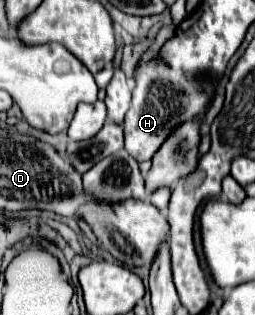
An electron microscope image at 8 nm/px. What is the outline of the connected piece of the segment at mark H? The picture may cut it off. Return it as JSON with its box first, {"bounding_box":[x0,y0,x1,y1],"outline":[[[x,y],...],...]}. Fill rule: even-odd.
{"bounding_box":[124,53,220,161],"outline":[[[160,53],[154,55],[152,61],[140,63],[134,69],[134,89],[132,89],[132,107],[126,113],[124,119],[124,137],[126,137],[126,151],[136,161],[150,161],[168,137],[176,125],[182,125],[184,121],[192,121],[200,115],[204,115],[212,103],[212,97],[216,93],[216,87],[220,79],[216,81],[204,81],[204,85],[194,85],[192,77],[184,77],[180,69],[172,69],[170,65],[164,65],[160,61]]]}

